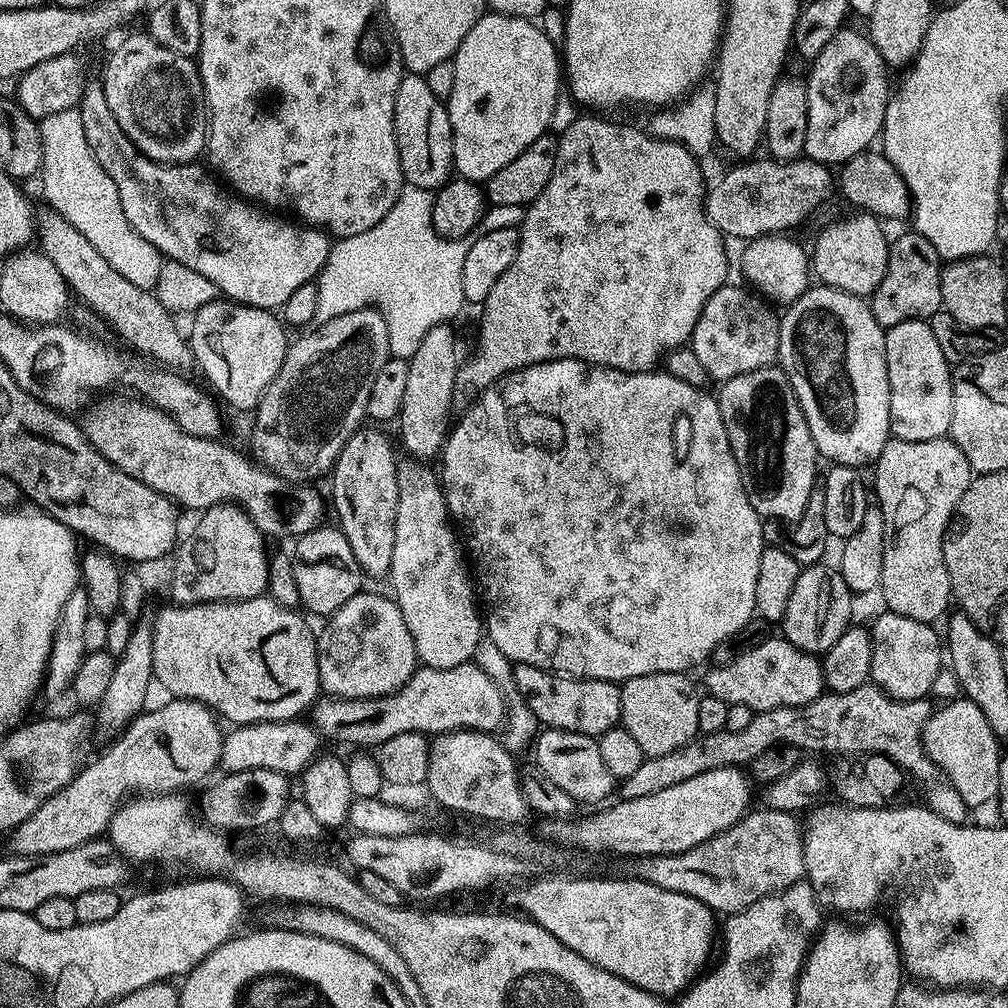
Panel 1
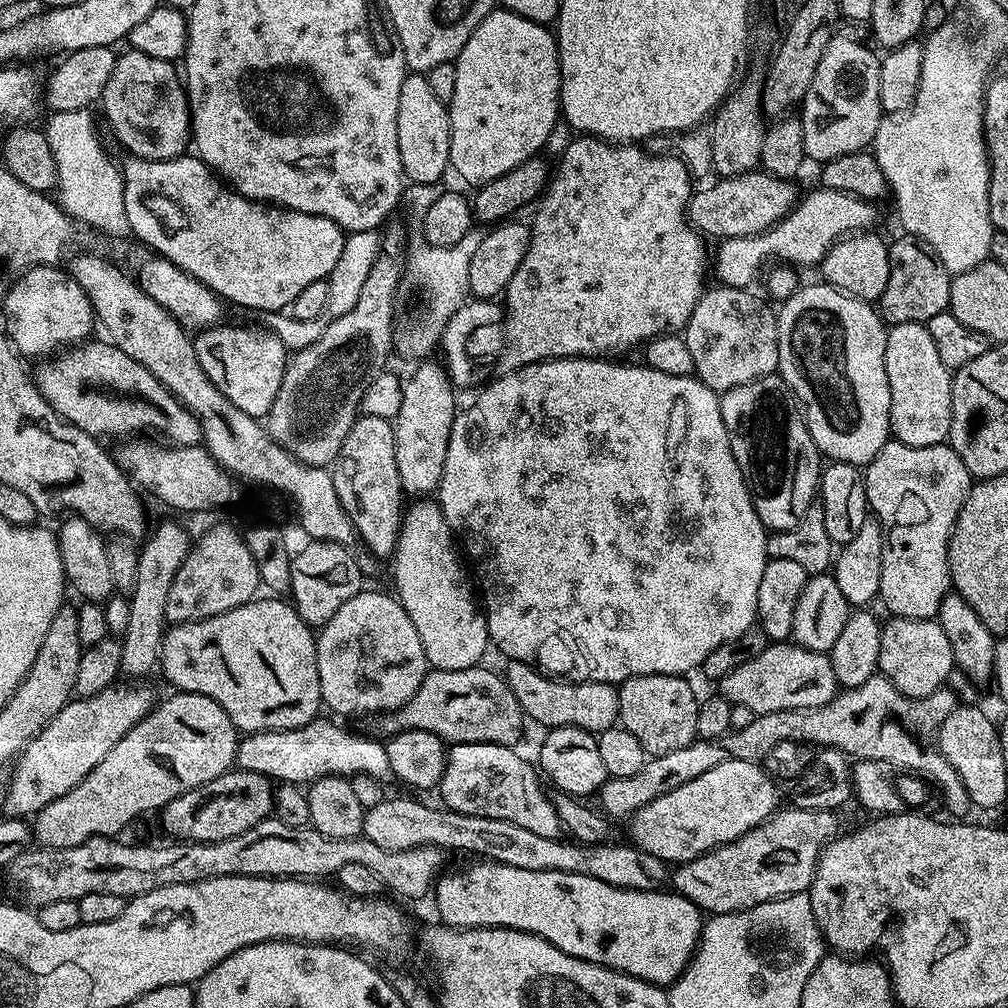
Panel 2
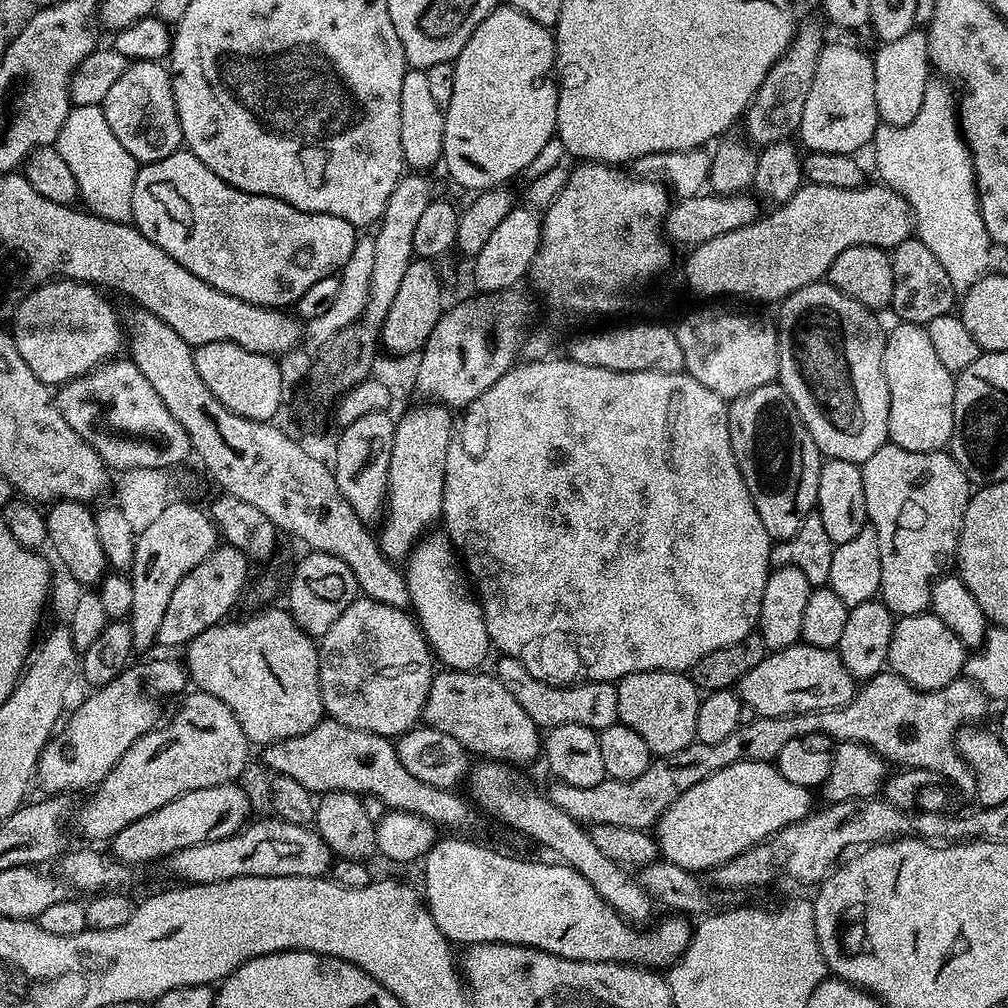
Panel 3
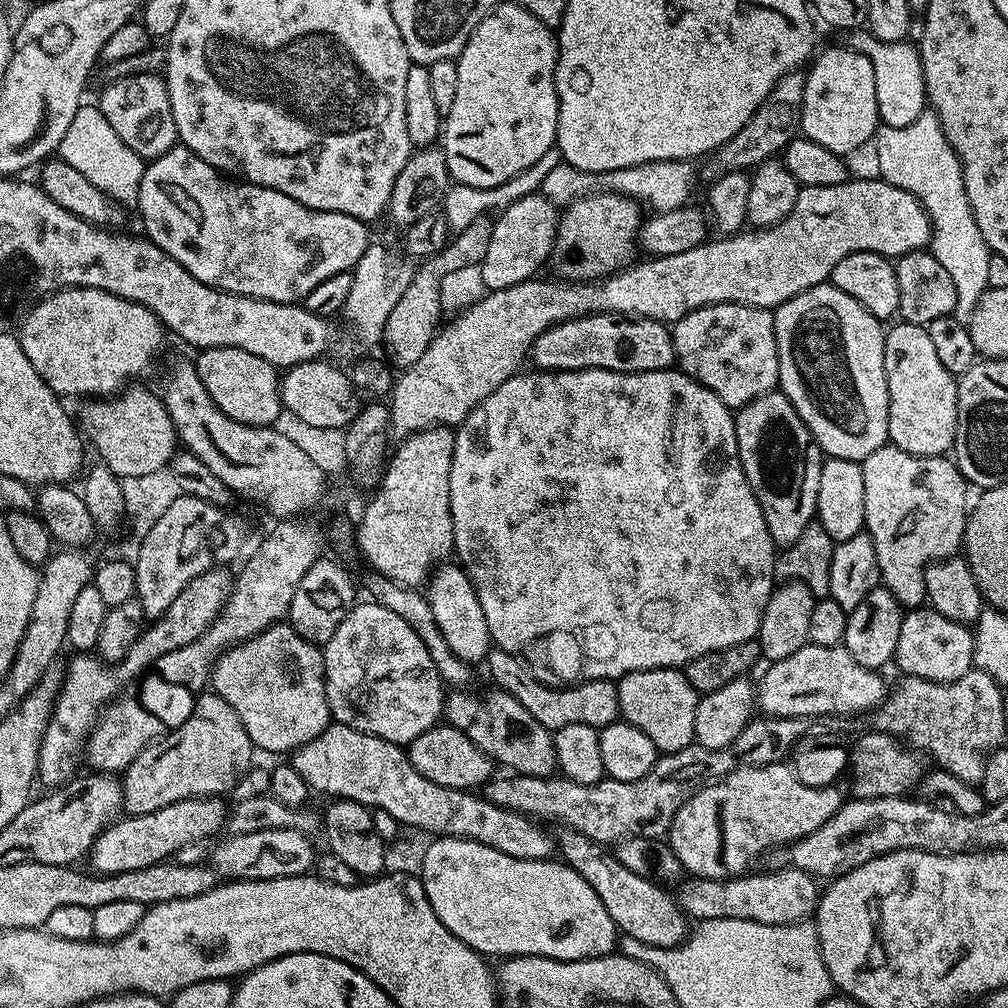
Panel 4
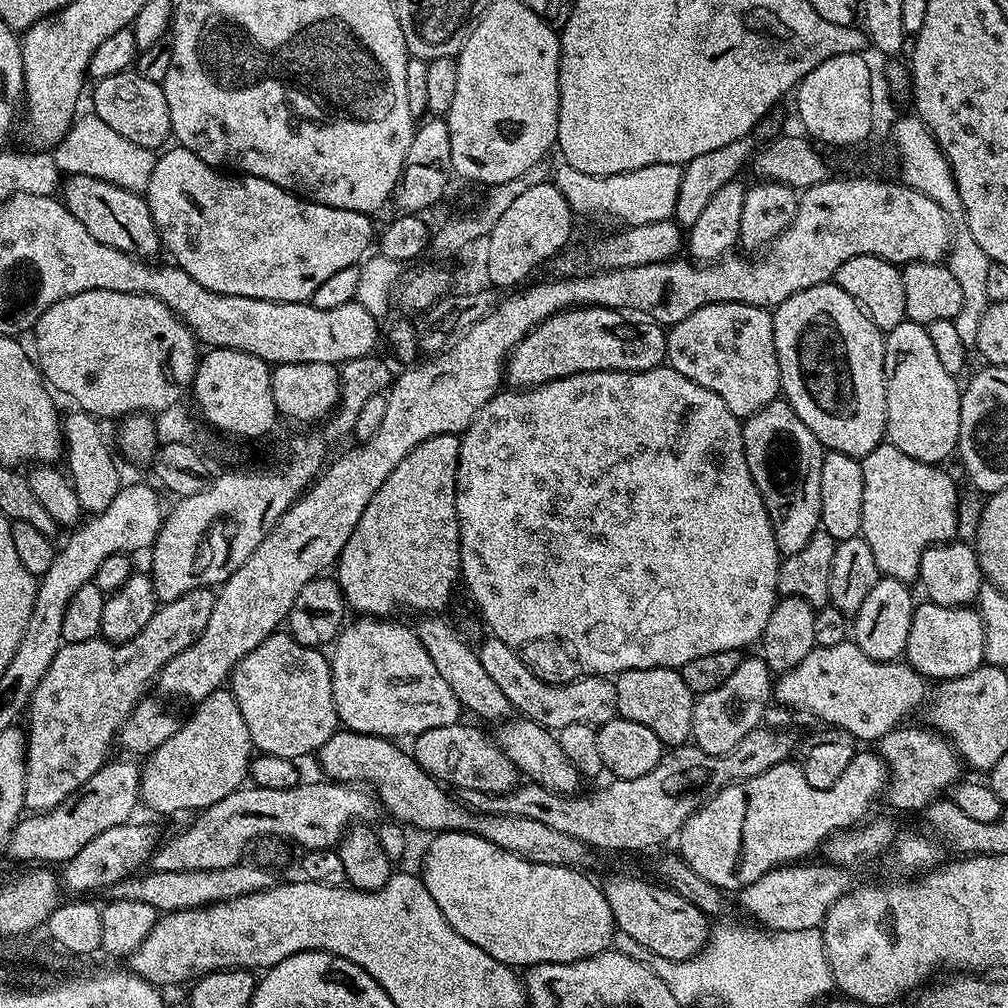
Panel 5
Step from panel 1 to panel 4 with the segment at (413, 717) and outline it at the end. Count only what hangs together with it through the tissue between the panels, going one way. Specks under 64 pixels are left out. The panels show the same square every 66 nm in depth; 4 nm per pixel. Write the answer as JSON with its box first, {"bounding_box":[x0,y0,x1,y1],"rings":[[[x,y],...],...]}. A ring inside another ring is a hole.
{"bounding_box":[442,690,557,776],"rings":[[[452,690],[445,695],[442,716],[447,723],[451,724],[452,727],[457,728],[458,730],[462,730],[474,742],[474,746],[478,746],[478,750],[485,752],[485,754],[497,765],[505,764],[505,766],[508,767],[508,770],[511,770],[513,773],[521,776],[551,776],[557,771],[556,742],[553,733],[546,726],[542,726],[538,722],[538,718],[534,718],[534,714],[530,714],[530,710],[526,710],[526,706],[522,706],[522,702],[518,702],[510,694],[506,694],[499,690],[491,690],[492,692],[486,693],[485,696],[479,696],[478,693],[472,691],[473,690]]]}

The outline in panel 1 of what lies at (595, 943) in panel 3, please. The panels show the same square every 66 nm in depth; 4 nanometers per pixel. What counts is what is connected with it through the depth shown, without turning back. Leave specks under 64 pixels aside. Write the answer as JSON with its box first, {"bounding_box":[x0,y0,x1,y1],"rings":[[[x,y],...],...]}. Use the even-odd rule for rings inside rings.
{"bounding_box":[512,874,718,998],"rings":[[[572,874],[548,875],[552,876],[521,883],[512,900],[527,919],[542,926],[542,930],[550,930],[558,942],[570,946],[586,962],[661,998],[676,998],[687,992],[692,981],[709,967],[708,955],[712,952],[712,939],[718,936],[718,920],[712,909],[698,902],[698,898],[662,890],[639,878],[575,880]]]}

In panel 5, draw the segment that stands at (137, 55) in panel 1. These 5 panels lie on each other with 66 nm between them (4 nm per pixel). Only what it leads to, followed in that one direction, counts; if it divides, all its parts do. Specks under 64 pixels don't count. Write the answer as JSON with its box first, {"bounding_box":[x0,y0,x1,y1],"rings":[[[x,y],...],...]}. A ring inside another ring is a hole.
{"bounding_box":[91,70,172,150],"rings":[[[129,70],[97,80],[94,87],[91,111],[123,138],[151,150],[163,149],[169,143],[167,140],[172,136],[170,106],[166,106],[166,94],[161,85],[142,78],[135,70]]]}

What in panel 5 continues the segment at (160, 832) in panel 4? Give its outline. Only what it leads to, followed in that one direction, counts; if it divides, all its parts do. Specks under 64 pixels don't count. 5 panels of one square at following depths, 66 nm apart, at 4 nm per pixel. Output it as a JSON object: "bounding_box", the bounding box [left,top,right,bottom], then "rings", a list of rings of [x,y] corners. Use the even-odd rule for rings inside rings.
{"bounding_box":[60,822,158,896],"rings":[[[127,822],[104,830],[97,838],[92,838],[86,846],[78,850],[78,854],[63,865],[60,874],[63,887],[72,891],[69,893],[80,896],[92,894],[88,892],[102,888],[109,889],[127,876],[137,875],[151,861],[158,843],[158,835],[156,836],[150,825],[134,823]]]}

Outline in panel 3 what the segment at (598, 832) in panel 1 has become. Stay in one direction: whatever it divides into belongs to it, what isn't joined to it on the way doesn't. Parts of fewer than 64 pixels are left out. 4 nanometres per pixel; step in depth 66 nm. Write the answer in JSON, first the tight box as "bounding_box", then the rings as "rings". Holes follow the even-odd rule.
{"bounding_box":[654,760,814,874],"rings":[[[743,760],[731,764],[710,774],[698,786],[690,786],[655,821],[654,835],[660,856],[697,874],[704,874],[707,868],[721,868],[778,830],[807,818],[814,808],[812,796],[809,789],[789,782],[775,763]]]}

